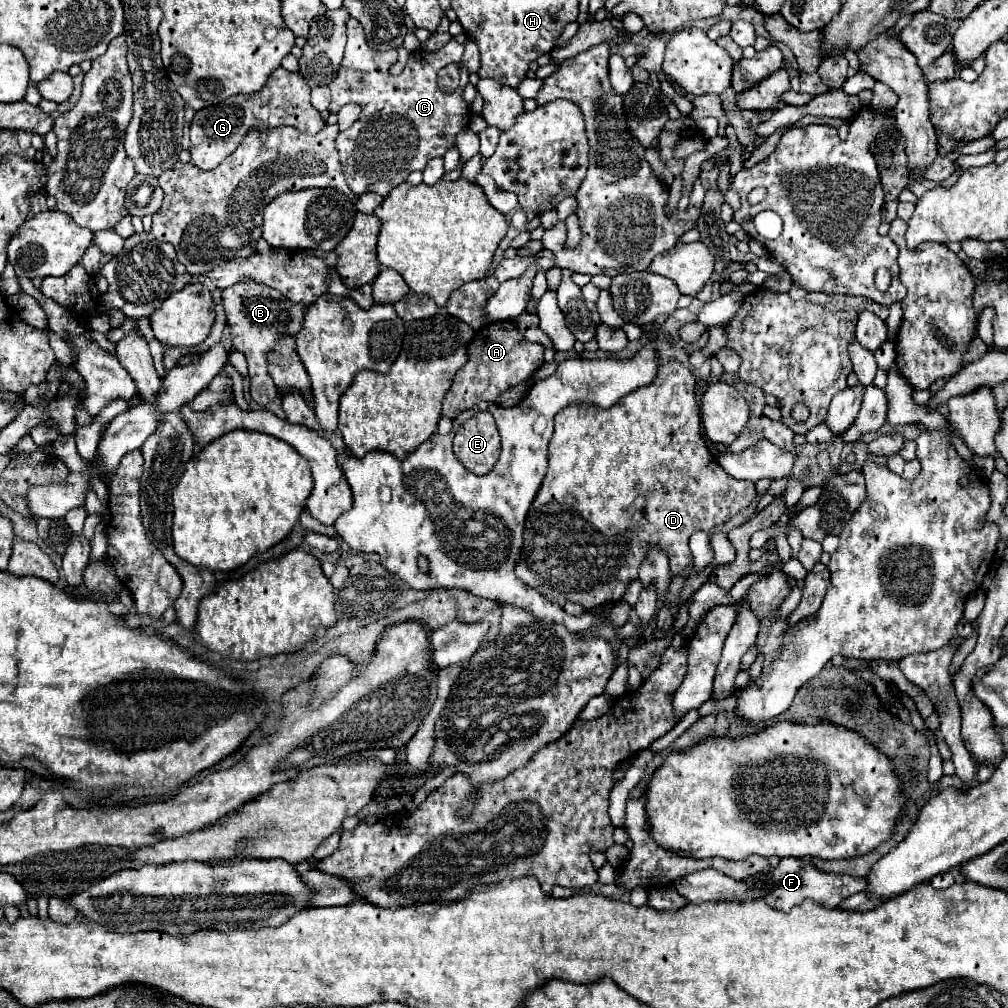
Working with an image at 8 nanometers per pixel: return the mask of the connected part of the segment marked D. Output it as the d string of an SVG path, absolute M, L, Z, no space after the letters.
M668 362L658 370L652 384L632 390L630 394L620 398L620 402L616 402L610 408L576 404L576 406L568 406L568 408L564 408L556 414L556 418L554 418L554 436L552 436L550 448L548 448L548 472L542 480L542 486L540 486L540 490L538 490L538 494L536 494L536 498L534 498L530 510L528 510L526 522L524 522L524 534L522 534L524 542L522 542L520 558L516 562L516 578L522 580L528 588L538 590L546 600L556 602L558 606L564 606L566 602L576 602L576 604L584 606L584 610L594 610L594 608L604 606L604 604L620 602L624 598L628 586L634 580L638 580L640 562L646 558L650 548L662 548L670 558L672 574L680 576L682 572L688 570L688 566L692 562L692 552L690 552L690 546L688 546L690 536L698 530L712 530L714 526L724 524L732 516L746 510L748 504L754 498L756 498L754 484L744 482L744 480L734 480L732 476L728 476L706 446L706 440L704 440L704 434L702 434L700 408L698 408L696 396L694 396L694 376L692 376L692 372L680 362Z

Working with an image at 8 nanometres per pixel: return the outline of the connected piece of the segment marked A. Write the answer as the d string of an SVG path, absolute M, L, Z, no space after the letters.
M504 320L480 328L468 346L468 362L456 372L456 378L444 396L442 416L452 420L466 408L476 406L478 402L496 402L504 390L530 378L532 372L542 364L544 346L524 340L524 334L516 328L514 322Z

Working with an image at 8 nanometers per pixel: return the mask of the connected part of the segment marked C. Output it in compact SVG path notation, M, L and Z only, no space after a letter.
M354 18L348 20L348 44L346 44L344 60L340 64L338 76L328 84L332 90L332 102L328 109L330 112L337 113L348 102L356 102L362 106L360 118L348 130L340 132L336 138L336 148L340 152L342 170L344 170L346 182L354 194L360 196L366 192L374 192L374 194L386 196L394 186L402 184L410 172L424 170L428 160L442 158L450 148L454 148L456 134L460 130L464 130L470 122L470 108L462 100L462 90L468 84L468 70L460 68L460 86L456 88L456 92L452 92L448 96L438 90L436 74L440 68L444 68L448 64L460 64L462 52L464 52L464 46L456 40L450 40L444 48L440 48L436 52L414 50L410 54L402 74L392 76L388 72L388 68L396 62L396 50L388 50L388 52L374 50L366 40L366 34L364 34L364 28L360 26L360 22L356 22Z

